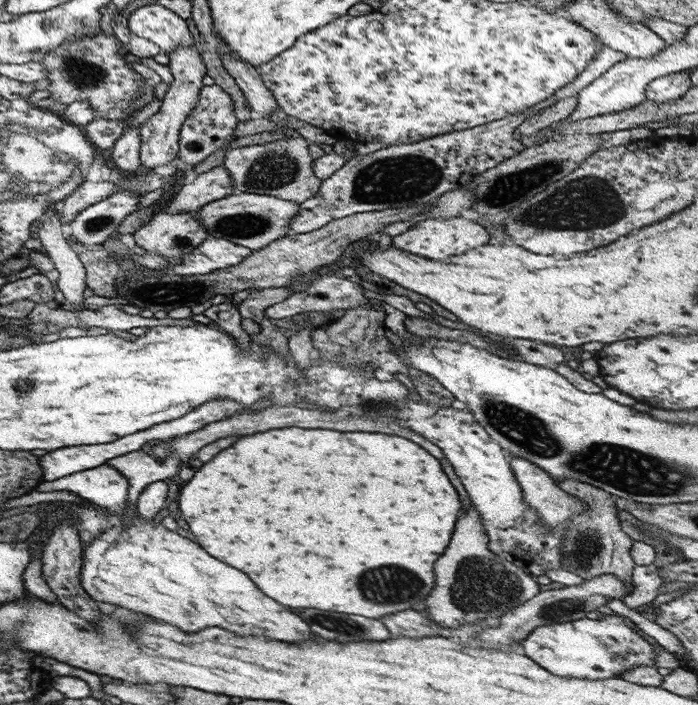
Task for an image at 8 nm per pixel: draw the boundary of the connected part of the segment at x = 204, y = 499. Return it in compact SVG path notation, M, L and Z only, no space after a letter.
M279 428L255 432L239 438L229 448L215 454L209 462L205 462L179 492L179 510L185 518L195 542L225 564L239 568L243 574L251 578L251 582L277 604L293 610L293 608L315 608L325 612L343 612L357 614L365 618L387 616L399 610L409 610L419 604L433 588L433 562L445 552L451 534L455 530L457 512L461 508L459 496L447 476L443 474L439 462L419 448L415 442L409 442L401 436L375 434L375 432L335 432L323 428Z

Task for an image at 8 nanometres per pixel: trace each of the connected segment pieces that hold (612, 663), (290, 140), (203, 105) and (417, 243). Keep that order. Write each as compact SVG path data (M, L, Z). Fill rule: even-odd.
M605 615L601 619L580 619L563 623L539 625L521 640L523 655L545 668L551 675L564 678L609 679L618 678L623 670L632 666L654 667L653 646L641 638L633 622L623 616Z
M275 108L273 114L265 118L275 122L277 129L273 132L283 132L285 139L225 151L222 166L231 176L233 192L273 196L294 203L305 202L318 192L321 182L313 174L313 158L307 153L309 141L297 134L295 129L287 127L287 114L281 108Z
M213 83L210 86L203 85L199 89L195 105L191 107L187 117L178 132L178 152L176 157L185 162L185 164L199 164L205 160L209 154L215 150L227 148L227 144L234 138L233 129L235 128L237 118L233 113L233 104L225 89L219 84Z
M455 216L455 218L449 218L449 220L441 220L441 218L419 220L409 230L393 236L390 246L401 250L401 252L409 252L409 254L420 256L420 258L437 261L445 260L449 256L459 256L465 250L475 248L475 246L483 246L483 244L487 244L489 239L489 234L487 234L482 226L471 220Z

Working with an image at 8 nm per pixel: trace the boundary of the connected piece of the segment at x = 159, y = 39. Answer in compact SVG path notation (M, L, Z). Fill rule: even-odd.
M155 3L135 8L127 17L131 34L151 41L160 51L170 54L176 46L193 46L185 19Z

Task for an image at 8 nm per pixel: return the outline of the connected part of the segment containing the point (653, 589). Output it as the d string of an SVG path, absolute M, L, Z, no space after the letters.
M651 564L634 565L630 580L634 586L633 593L622 598L627 608L637 609L659 599L657 588L662 584L659 568Z

